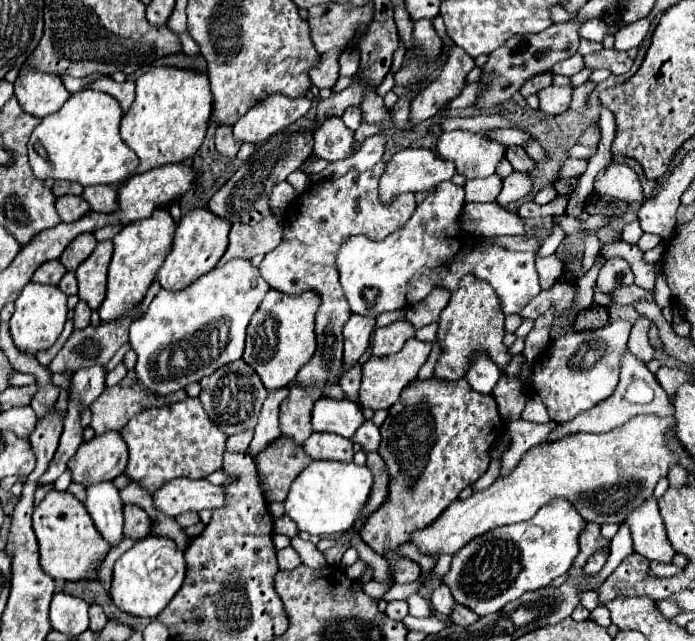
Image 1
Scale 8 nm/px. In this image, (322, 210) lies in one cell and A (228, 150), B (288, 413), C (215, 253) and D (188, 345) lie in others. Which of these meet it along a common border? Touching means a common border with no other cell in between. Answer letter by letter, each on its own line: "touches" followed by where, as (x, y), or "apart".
A: apart
B: touches (307, 389)
C: apart
D: touches (263, 277)

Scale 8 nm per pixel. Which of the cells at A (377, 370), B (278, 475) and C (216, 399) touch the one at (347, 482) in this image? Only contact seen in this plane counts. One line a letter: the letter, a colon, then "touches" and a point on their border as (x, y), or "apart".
A: apart
B: touches (294, 479)
C: apart

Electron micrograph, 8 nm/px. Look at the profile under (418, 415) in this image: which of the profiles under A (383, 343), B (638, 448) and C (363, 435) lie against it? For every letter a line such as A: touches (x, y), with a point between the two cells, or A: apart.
A: apart
B: touches (432, 521)
C: touches (380, 439)

